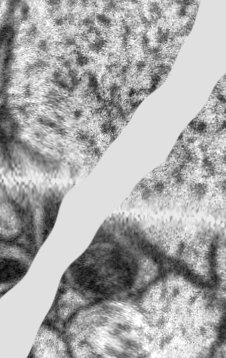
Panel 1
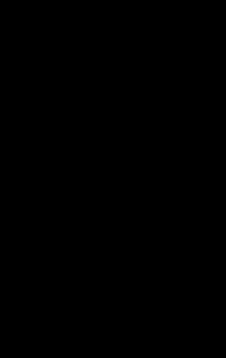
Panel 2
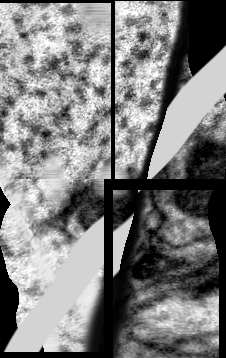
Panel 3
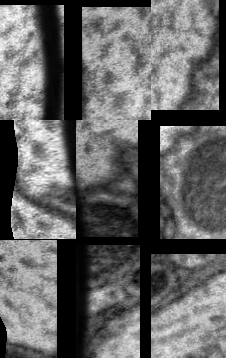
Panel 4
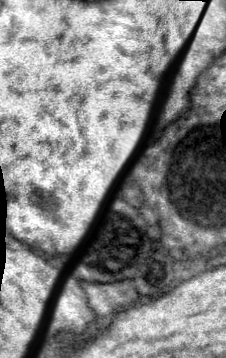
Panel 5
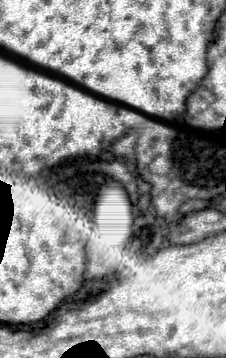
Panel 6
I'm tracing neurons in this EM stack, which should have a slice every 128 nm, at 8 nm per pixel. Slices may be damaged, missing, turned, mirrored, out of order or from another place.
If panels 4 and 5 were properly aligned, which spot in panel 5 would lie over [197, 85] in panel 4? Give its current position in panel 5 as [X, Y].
[200, 100]

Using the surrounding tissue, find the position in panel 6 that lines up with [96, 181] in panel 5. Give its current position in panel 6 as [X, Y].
[78, 113]

